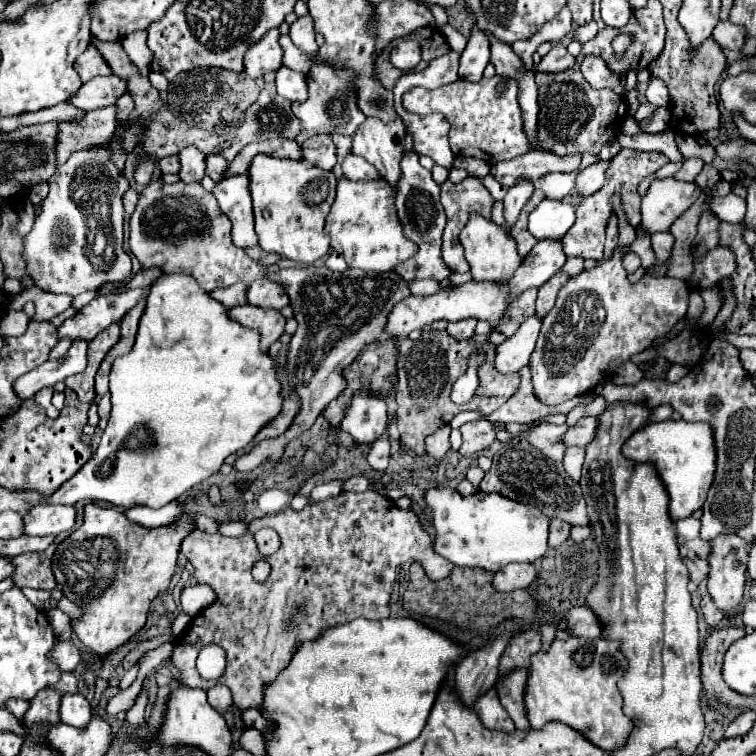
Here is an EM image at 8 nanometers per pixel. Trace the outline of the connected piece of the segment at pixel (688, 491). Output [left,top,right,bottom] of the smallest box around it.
[622,419,716,521]

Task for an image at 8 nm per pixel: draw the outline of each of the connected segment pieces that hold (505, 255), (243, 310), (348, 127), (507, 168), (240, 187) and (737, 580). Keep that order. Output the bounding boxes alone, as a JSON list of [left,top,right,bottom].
[[458,213,522,283],[228,305,286,351],[292,63,366,143],[490,149,580,187],[212,175,258,249],[708,535,748,617]]

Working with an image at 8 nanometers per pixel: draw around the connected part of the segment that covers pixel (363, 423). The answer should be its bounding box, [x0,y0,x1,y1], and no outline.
[340,389,386,445]

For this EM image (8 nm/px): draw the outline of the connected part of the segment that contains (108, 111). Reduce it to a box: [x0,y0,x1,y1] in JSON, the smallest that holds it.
[58,105,116,165]

